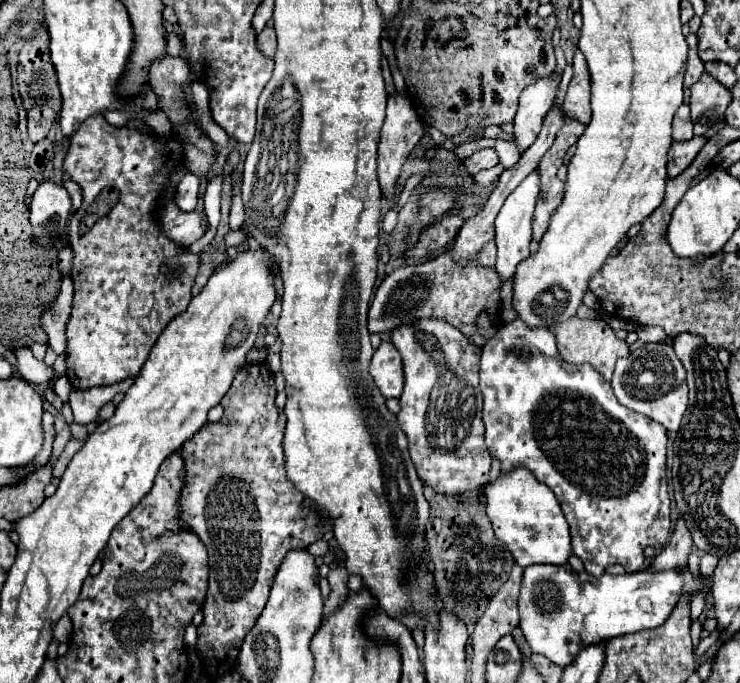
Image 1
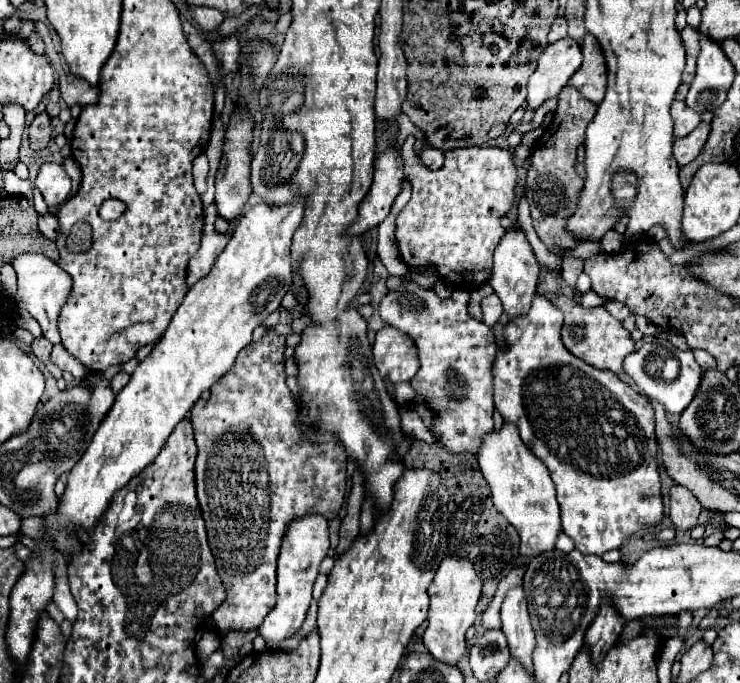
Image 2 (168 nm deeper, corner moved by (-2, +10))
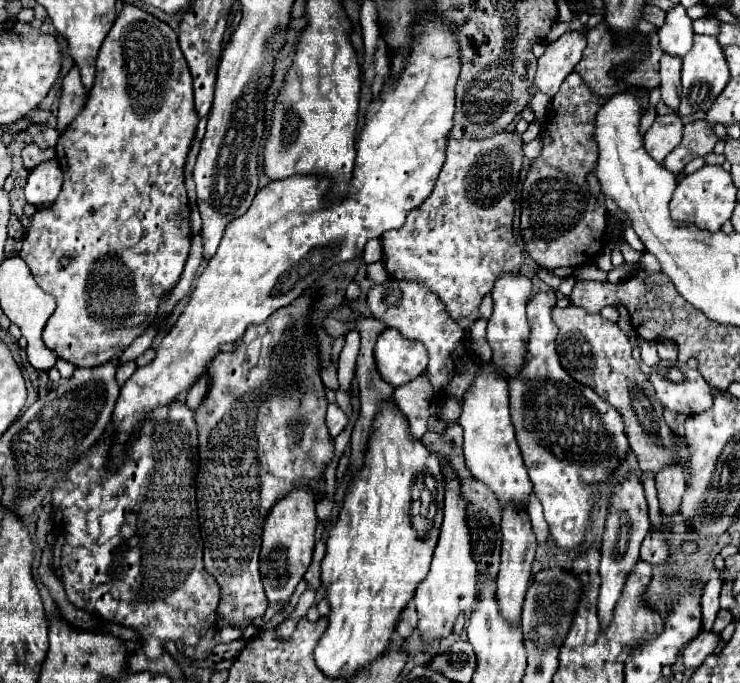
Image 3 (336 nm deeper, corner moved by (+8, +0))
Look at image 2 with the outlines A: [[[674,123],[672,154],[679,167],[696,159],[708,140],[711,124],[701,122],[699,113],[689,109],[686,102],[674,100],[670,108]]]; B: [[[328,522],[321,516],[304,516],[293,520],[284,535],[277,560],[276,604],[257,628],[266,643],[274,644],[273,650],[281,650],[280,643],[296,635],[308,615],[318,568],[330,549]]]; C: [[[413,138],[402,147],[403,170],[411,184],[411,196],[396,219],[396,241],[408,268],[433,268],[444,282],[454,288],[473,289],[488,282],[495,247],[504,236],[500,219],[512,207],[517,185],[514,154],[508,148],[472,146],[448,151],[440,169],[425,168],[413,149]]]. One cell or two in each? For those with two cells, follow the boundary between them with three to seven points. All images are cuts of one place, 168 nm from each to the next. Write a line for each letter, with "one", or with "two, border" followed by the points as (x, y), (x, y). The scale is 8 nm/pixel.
A: two, border (701, 122), (683, 136), (675, 138)
B: one
C: one

